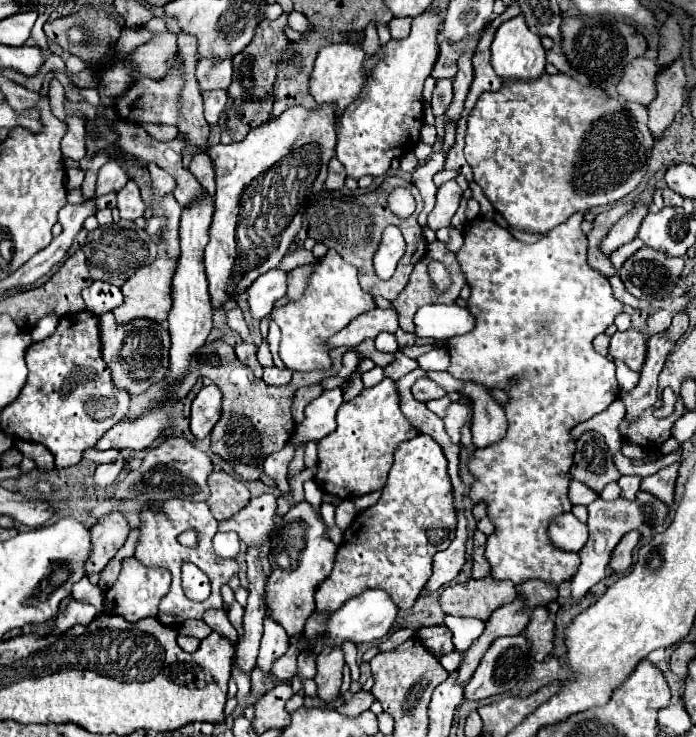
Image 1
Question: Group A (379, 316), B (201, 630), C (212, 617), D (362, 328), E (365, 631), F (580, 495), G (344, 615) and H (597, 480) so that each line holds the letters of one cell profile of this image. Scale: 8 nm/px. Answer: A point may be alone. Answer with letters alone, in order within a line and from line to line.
A D
B
C
E G
F
H

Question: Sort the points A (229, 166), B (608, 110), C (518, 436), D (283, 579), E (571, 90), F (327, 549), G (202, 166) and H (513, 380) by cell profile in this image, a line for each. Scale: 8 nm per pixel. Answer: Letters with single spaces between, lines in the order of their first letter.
A
B E
C H
D F
G

